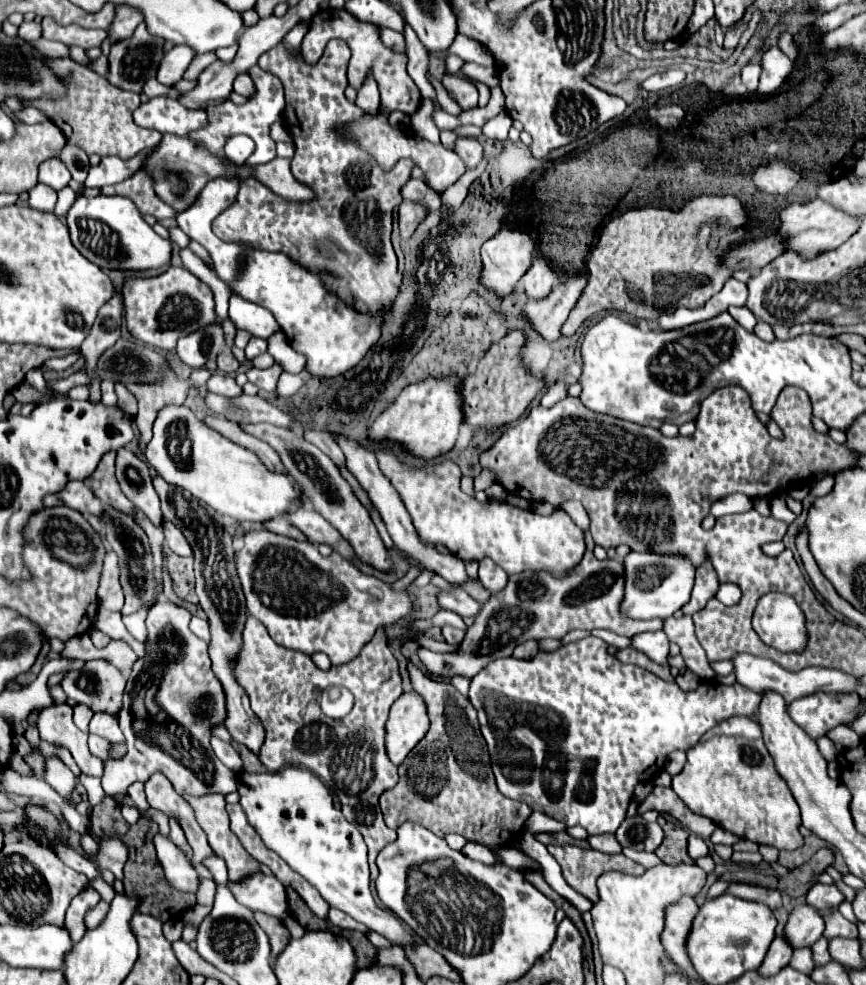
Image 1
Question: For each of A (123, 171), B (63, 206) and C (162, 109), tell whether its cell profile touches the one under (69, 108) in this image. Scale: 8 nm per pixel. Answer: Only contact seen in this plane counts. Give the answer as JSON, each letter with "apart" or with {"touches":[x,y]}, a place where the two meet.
{"A":{"touches":[128,158]},"B":"apart","C":{"touches":[141,125]}}

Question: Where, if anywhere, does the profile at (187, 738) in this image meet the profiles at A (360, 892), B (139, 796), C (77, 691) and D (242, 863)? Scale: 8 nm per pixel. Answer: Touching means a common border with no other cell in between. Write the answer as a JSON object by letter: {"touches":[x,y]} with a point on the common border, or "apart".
{"A":{"touches":[238,781]},"B":{"touches":[133,783]},"C":{"touches":[123,694]},"D":{"touches":[205,795]}}

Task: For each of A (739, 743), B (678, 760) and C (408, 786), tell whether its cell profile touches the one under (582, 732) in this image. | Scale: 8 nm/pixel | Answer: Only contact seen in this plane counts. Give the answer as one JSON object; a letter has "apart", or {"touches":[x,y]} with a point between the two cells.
{"A":{"touches":[715,725]},"B":{"touches":[671,752]},"C":{"touches":[490,760]}}

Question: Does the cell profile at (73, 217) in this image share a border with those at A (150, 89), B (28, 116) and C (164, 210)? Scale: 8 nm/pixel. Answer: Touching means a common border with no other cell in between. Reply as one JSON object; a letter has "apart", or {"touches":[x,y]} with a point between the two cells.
{"A":"apart","B":"apart","C":{"touches":[127,198]}}

